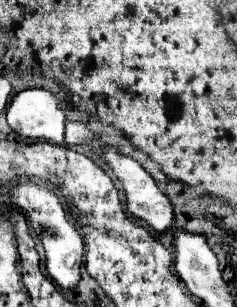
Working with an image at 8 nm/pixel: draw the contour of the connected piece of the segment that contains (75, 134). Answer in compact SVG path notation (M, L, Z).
M67 122L65 124L65 144L77 146L77 144L93 144L97 136L83 124L83 122Z

